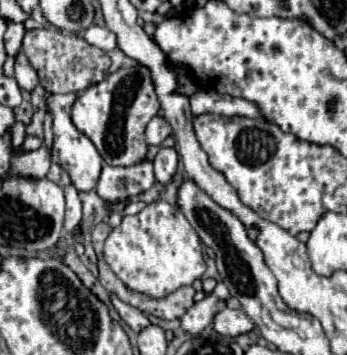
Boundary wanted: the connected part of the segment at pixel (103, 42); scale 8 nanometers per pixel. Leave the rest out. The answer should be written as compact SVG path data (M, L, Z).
M90 25L86 29L86 37L84 37L90 45L104 49L104 51L112 51L116 47L116 35L106 29L106 27L98 27L98 25Z

